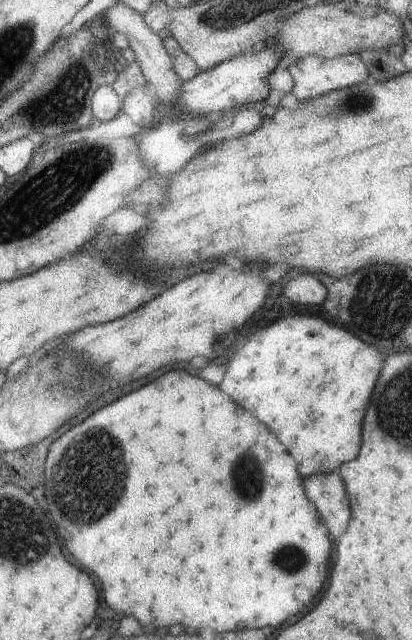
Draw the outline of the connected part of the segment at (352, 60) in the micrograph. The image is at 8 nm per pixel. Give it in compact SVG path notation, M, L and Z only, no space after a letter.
M346 54L333 58L307 55L290 64L287 70L293 81L291 93L298 101L312 99L332 90L370 81L368 70L359 54Z

